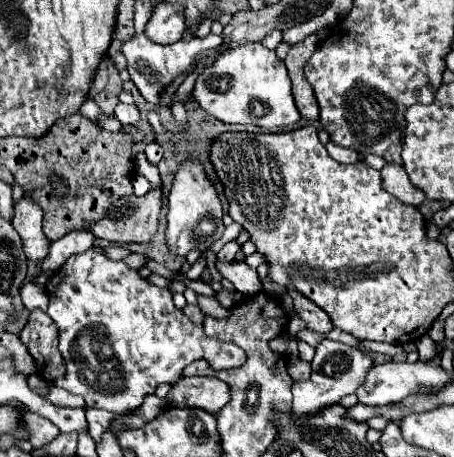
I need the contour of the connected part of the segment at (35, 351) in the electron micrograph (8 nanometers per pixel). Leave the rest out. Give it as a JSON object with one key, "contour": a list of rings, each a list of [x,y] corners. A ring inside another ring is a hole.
{"contour":[[[30,312],[28,324],[20,332],[20,340],[28,346],[30,354],[36,360],[36,370],[44,380],[54,382],[64,374],[64,358],[58,350],[58,328],[46,312]]]}

